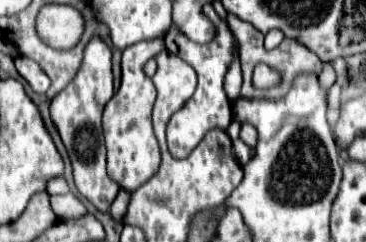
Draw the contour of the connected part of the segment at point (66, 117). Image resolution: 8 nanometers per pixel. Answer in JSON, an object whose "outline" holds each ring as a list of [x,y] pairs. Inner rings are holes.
{"outline":[[[91,37],[91,41],[85,47],[81,69],[77,71],[73,81],[51,101],[51,119],[59,129],[59,135],[71,157],[75,185],[79,193],[103,213],[109,211],[119,191],[119,185],[107,175],[107,169],[105,169],[105,145],[103,145],[103,133],[101,133],[101,113],[105,103],[111,97],[113,97],[111,49],[99,37]]]}

